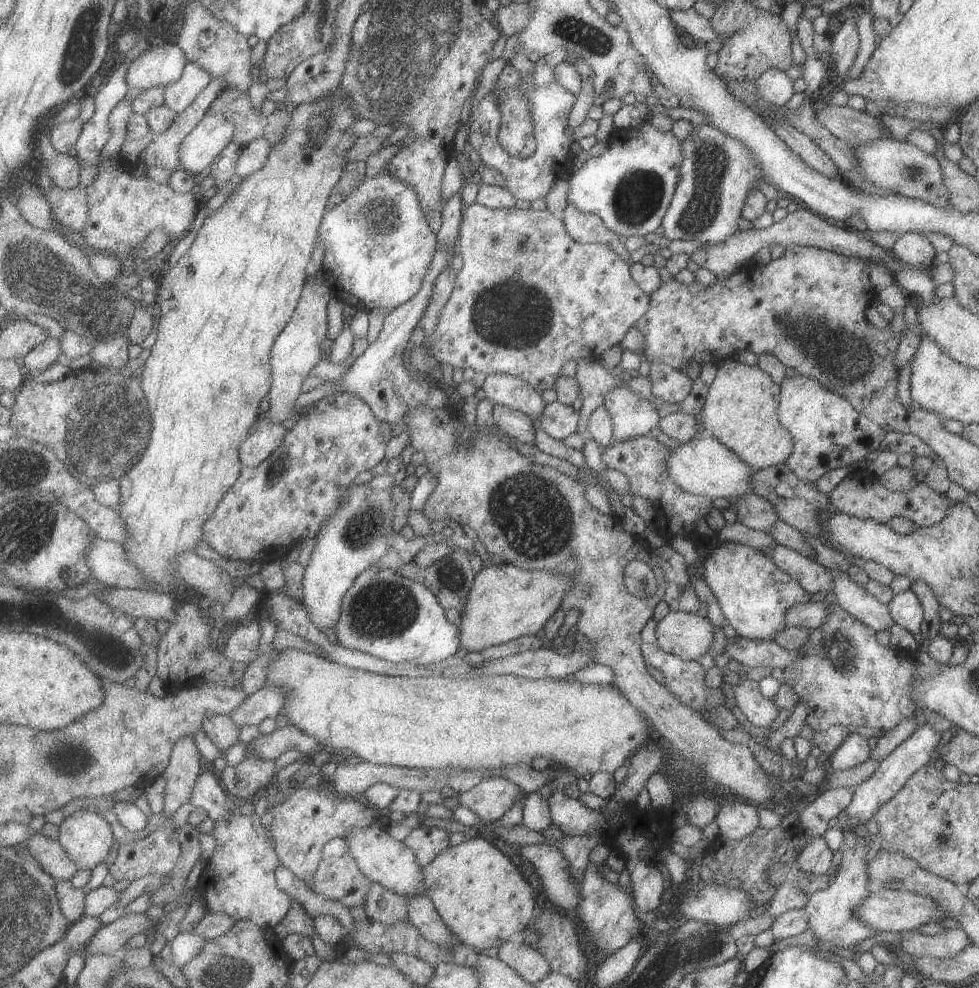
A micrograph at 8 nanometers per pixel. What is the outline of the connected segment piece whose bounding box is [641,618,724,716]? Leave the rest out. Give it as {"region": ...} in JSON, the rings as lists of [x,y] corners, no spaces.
{"region":[[[650,618],[648,622],[643,626],[641,632],[641,651],[648,666],[654,666],[664,674],[664,686],[670,690],[671,694],[674,694],[682,704],[686,704],[687,708],[699,712],[699,714],[710,714],[710,710],[714,710],[716,706],[724,705],[724,694],[722,689],[718,688],[706,688],[707,669],[702,668],[696,661],[685,661],[678,658],[676,655],[666,654],[661,648],[658,648],[656,644],[656,626],[657,622],[654,618]]]}

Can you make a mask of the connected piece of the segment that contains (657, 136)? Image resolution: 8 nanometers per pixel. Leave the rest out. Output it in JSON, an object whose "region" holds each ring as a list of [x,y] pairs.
{"region":[[[647,119],[630,130],[614,128],[604,153],[590,157],[570,179],[569,204],[576,204],[584,214],[600,216],[606,228],[623,239],[655,232],[680,180],[680,139],[672,131],[660,132]]]}

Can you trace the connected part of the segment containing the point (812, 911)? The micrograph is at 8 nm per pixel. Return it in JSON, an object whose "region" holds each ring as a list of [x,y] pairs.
{"region":[[[841,818],[843,832],[842,862],[838,870],[836,880],[830,887],[820,890],[809,897],[808,904],[803,908],[808,918],[808,930],[810,929],[822,946],[828,950],[835,948],[850,948],[860,943],[865,938],[876,935],[860,918],[854,916],[854,910],[868,898],[873,885],[866,876],[866,856],[870,851],[870,841],[858,836],[854,828],[845,826]]]}

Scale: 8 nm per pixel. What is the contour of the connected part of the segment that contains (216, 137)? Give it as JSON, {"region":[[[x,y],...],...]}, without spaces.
{"region":[[[208,113],[182,144],[182,167],[201,179],[211,174],[214,160],[228,148],[236,136],[236,124],[226,116]]]}

